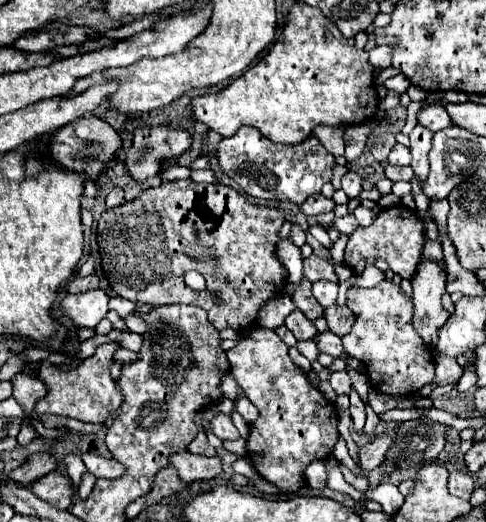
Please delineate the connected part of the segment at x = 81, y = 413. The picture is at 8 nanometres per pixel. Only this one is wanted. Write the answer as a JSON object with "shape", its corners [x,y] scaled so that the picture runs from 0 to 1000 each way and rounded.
{"shape":[[[239,655],[210,659],[189,686],[165,693],[165,701],[148,709],[128,709],[86,690],[74,720],[95,736],[99,751],[91,762],[74,770],[74,782],[70,782],[74,793],[119,793],[119,797],[136,797],[136,801],[152,801],[152,805],[169,805],[185,812],[214,812],[255,770],[239,739],[239,728],[226,720],[226,701],[235,690],[235,674],[243,667],[247,659]]]}

